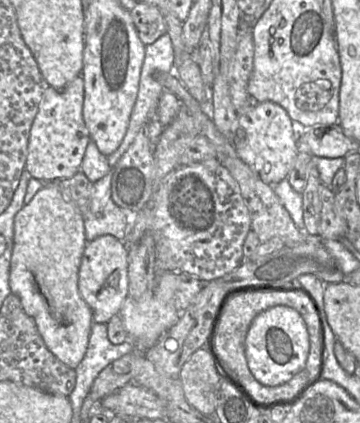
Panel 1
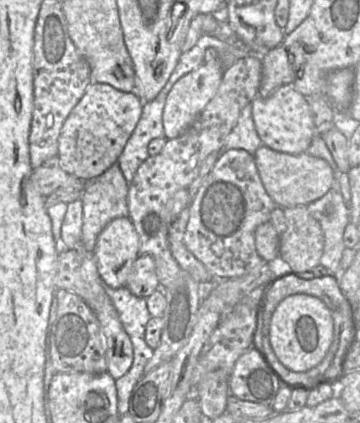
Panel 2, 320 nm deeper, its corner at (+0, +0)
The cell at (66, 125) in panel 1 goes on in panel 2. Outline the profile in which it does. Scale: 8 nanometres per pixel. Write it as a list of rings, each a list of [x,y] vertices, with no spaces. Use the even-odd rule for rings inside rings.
[[[103,83],[89,84],[61,127],[56,154],[60,167],[81,179],[100,176],[122,153],[141,117],[143,104],[132,92],[125,93]]]

